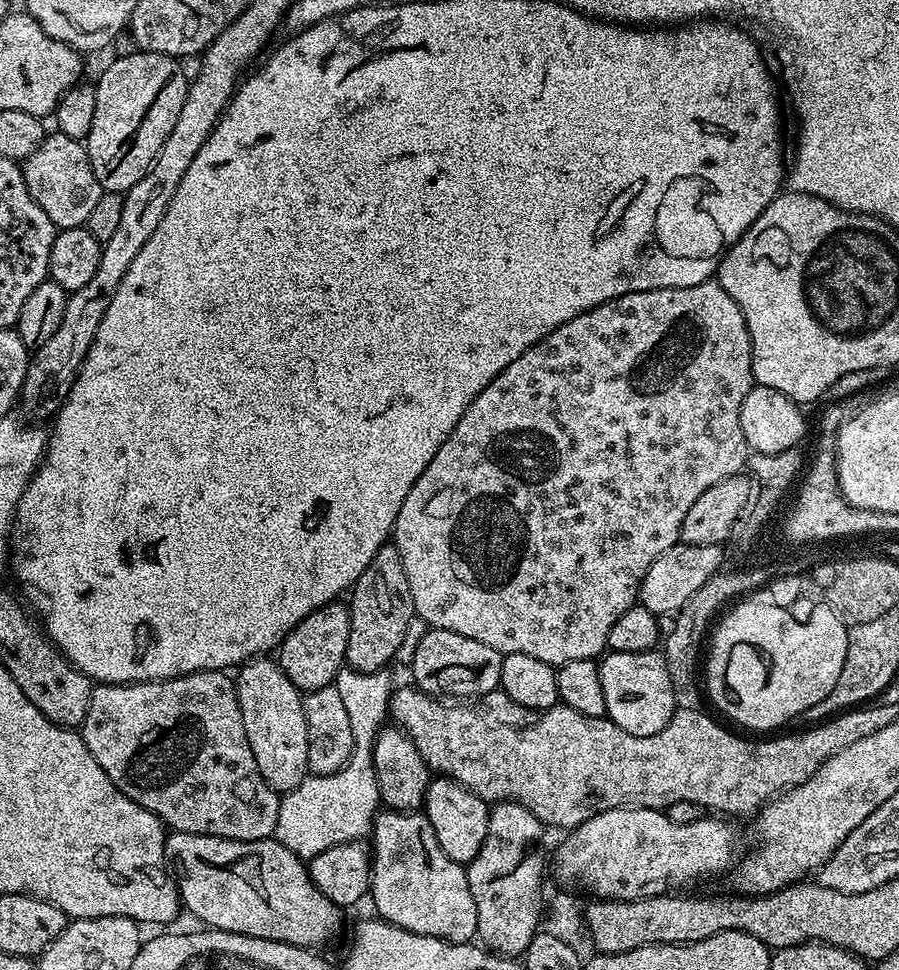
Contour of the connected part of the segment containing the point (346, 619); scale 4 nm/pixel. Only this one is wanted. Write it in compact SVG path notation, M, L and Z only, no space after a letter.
M333 602L314 610L286 638L278 649L280 669L294 682L301 693L307 694L327 688L335 681L336 675L346 664L346 642L350 642L350 608L347 603Z

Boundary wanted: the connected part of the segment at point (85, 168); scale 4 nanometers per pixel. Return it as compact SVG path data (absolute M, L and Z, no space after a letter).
M58 131L45 135L38 150L23 161L22 171L34 202L38 202L38 206L50 214L57 229L87 225L90 210L94 210L102 189L90 166L87 147L81 141Z

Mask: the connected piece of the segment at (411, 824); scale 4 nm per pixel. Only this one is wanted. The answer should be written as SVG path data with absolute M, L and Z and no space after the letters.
M384 810L377 815L370 833L372 857L372 883L370 901L376 907L375 915L389 924L414 934L438 938L455 944L469 943L476 936L478 910L474 906L474 894L470 894L470 882L465 865L446 858L442 846L438 846L438 834L430 826L423 811L394 812Z

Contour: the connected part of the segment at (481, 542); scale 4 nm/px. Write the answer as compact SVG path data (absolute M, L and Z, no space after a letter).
M716 278L703 280L698 286L631 292L605 304L600 304L597 308L586 310L582 314L578 314L578 318L570 318L570 322L558 326L558 330L546 334L546 338L542 338L534 346L530 346L530 350L526 350L526 354L522 354L522 358L514 358L514 362L510 362L510 366L506 366L506 370L502 370L502 374L498 374L498 378L494 378L494 382L490 382L490 386L486 386L486 390L482 390L482 394L478 394L478 398L474 398L474 402L470 402L466 414L462 414L458 426L454 426L454 430L450 434L450 438L446 438L446 442L442 442L438 454L434 454L434 458L430 458L430 466L426 466L426 470L422 470L422 474L412 483L410 494L406 494L406 502L402 502L402 510L398 510L394 529L394 547L402 558L402 566L406 570L406 578L410 582L410 594L416 607L416 616L425 620L432 628L450 630L454 634L466 634L466 638L486 642L486 646L490 646L502 654L530 654L533 658L538 658L541 662L553 666L579 660L596 660L608 648L610 626L614 626L614 622L618 622L618 618L622 618L622 614L626 614L626 610L630 610L632 605L637 603L640 584L646 576L646 572L650 570L650 566L653 566L655 560L665 554L666 550L681 543L680 527L682 518L686 518L686 510L690 510L690 506L694 506L694 502L698 502L698 497L706 494L706 490L710 490L710 486L714 486L714 482L722 482L722 478L738 476L745 471L750 449L746 442L746 434L742 434L740 415L742 414L742 402L746 398L746 394L750 394L752 387L754 387L752 343L746 326L746 318L738 306L738 302L734 302L734 298L730 298L730 294L726 294L726 290Z

